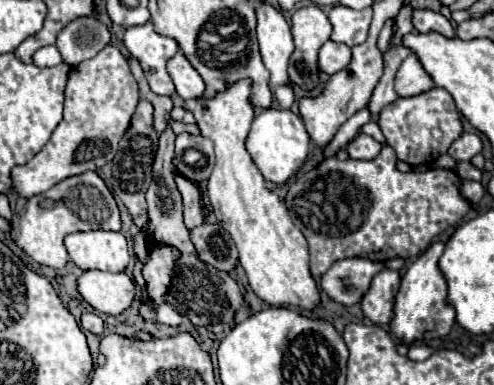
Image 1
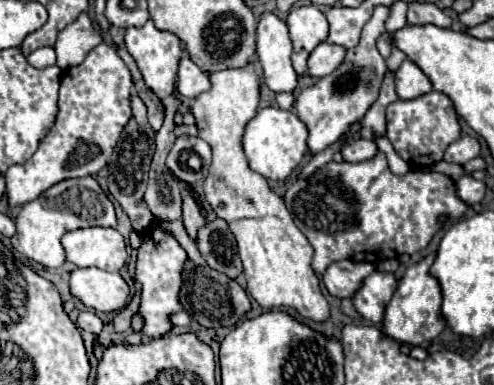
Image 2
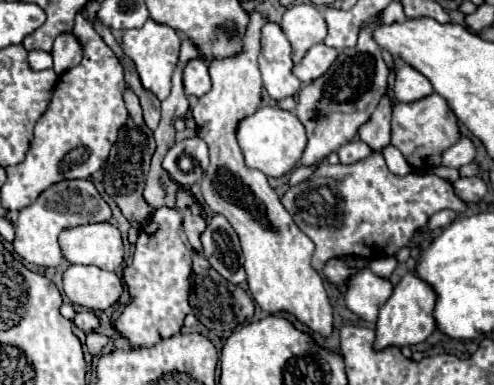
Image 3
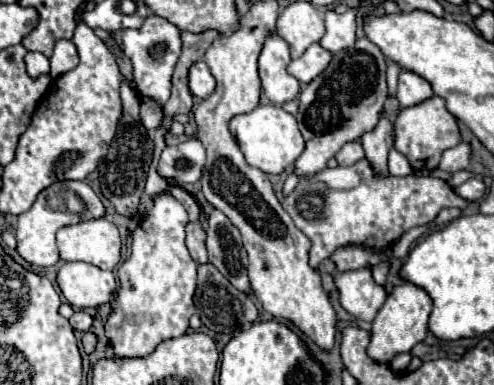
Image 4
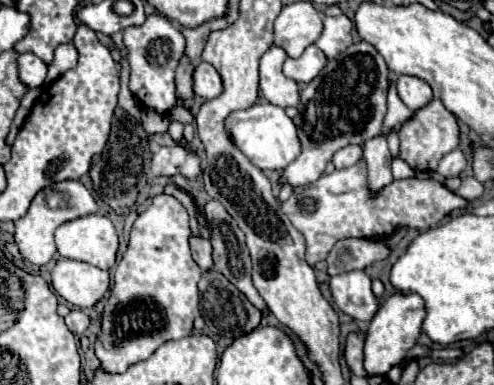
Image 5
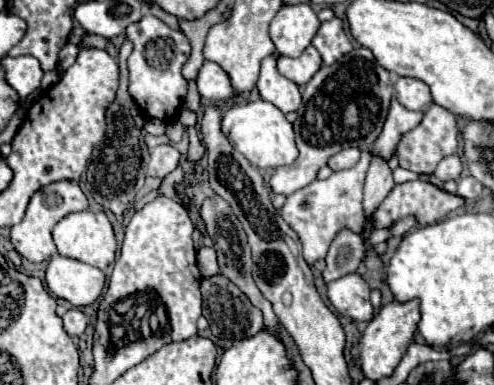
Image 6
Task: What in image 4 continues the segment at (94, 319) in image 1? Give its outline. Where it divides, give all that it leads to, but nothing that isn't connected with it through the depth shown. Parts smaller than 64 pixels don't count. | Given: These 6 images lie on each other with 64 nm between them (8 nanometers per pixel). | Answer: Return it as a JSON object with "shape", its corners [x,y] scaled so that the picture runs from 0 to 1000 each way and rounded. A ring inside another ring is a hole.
{"shape":[[[154,805],[150,821],[142,826],[142,847],[146,847],[150,857],[162,857],[162,862],[182,857],[186,836],[190,836],[190,826],[186,826],[178,810],[170,810],[170,805]]]}

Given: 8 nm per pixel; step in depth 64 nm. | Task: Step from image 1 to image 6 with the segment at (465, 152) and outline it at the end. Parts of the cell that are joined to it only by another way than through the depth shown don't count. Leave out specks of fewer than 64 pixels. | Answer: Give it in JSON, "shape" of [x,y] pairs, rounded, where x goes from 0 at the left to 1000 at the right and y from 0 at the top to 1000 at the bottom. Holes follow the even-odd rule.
{"shape":[[[915,400],[915,405],[903,405],[903,410],[891,416],[891,426],[887,426],[879,452],[895,473],[903,473],[903,468],[927,468],[931,447],[935,447],[935,416],[931,416],[927,400]]]}

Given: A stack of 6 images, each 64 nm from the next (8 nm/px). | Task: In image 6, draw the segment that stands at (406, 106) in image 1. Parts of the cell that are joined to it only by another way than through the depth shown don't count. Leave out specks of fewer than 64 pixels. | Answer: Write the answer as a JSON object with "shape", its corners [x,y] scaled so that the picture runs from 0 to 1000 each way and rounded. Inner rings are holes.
{"shape":[[[874,270],[858,291],[858,312],[814,353],[814,364],[806,374],[806,416],[810,416],[814,436],[826,436],[842,452],[874,452],[883,442],[883,426],[899,405],[919,400],[923,384],[927,384],[927,327],[923,327],[919,296],[887,270]]]}

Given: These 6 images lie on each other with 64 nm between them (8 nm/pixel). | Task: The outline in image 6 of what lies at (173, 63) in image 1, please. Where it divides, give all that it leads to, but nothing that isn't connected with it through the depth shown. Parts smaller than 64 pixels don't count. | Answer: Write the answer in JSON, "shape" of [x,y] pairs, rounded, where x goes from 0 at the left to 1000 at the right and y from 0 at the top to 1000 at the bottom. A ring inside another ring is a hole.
{"shape":[[[433,161],[409,166],[397,218],[401,218],[405,249],[417,260],[457,260],[470,249],[470,223],[457,187]]]}

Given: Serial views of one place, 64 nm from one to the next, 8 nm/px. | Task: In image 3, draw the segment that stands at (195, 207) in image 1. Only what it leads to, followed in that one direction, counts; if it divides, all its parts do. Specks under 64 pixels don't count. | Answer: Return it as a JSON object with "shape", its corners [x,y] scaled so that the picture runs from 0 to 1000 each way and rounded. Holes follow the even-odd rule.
{"shape":[[[377,535],[377,540],[368,545],[368,566],[372,566],[368,582],[372,582],[372,603],[377,603],[377,618],[381,618],[381,634],[385,634],[393,649],[409,655],[405,608],[409,608],[413,592],[417,592],[413,566],[409,566],[401,551],[393,551],[389,535]]]}

